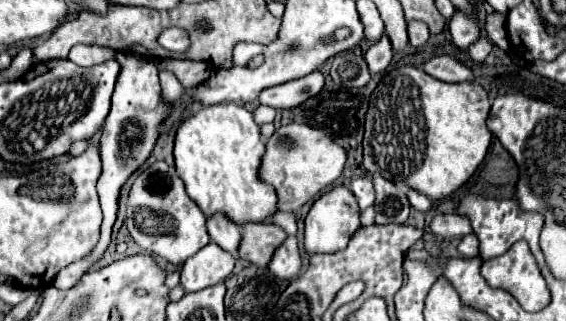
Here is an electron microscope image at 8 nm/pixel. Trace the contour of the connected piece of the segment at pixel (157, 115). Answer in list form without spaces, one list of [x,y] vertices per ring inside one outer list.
[[[117,51],[115,53],[117,63],[121,65],[117,83],[115,83],[115,91],[113,91],[113,105],[111,105],[111,113],[105,121],[105,129],[101,135],[101,159],[103,159],[103,173],[99,177],[97,183],[97,193],[101,199],[101,209],[103,209],[103,225],[101,225],[101,241],[99,245],[93,249],[93,253],[89,253],[87,257],[83,257],[77,263],[71,263],[69,267],[61,269],[57,273],[57,277],[53,279],[53,285],[57,289],[69,289],[71,285],[75,285],[75,281],[81,279],[81,275],[87,273],[87,269],[101,259],[101,255],[105,253],[105,249],[109,247],[111,241],[111,229],[117,217],[117,199],[119,199],[119,189],[123,187],[123,183],[129,179],[129,175],[145,163],[145,159],[149,157],[157,137],[159,137],[159,129],[163,119],[169,115],[171,105],[167,105],[161,99],[161,91],[159,91],[159,77],[157,77],[157,67],[151,59],[145,59],[143,55],[137,53],[123,53]]]

